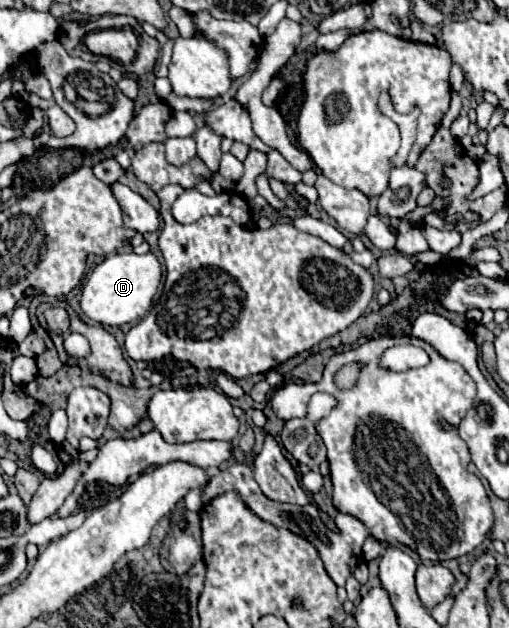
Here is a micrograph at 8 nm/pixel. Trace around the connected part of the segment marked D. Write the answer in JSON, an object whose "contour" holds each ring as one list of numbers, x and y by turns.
{"contour":[[153,252,111,254,89,274,81,292,81,308,91,320,103,326,121,326,141,320,152,308,153,296,161,284,161,278,162,266]]}

